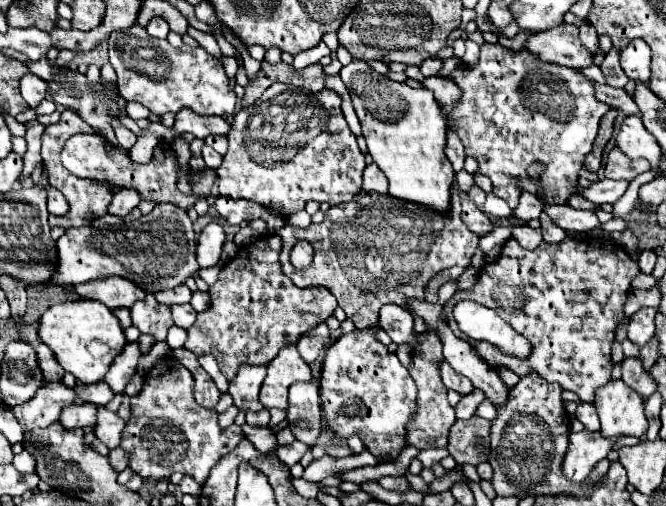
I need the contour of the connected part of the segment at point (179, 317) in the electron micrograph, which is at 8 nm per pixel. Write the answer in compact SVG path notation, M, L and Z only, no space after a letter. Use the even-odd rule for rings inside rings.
M190 303L172 305L172 319L174 319L174 325L178 325L182 329L188 329L196 321L196 311L192 309Z

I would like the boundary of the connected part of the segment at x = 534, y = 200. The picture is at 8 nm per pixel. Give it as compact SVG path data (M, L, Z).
M522 193L520 195L520 205L512 211L512 215L520 221L530 221L530 219L538 219L542 211L544 211L544 201L542 199L538 199L536 195L530 195L530 193Z

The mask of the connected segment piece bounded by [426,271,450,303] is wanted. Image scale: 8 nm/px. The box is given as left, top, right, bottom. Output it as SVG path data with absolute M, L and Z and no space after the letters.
M450 271L438 273L438 275L428 283L428 287L426 287L426 299L428 299L430 303L438 303L438 289L448 281L448 275L450 275Z

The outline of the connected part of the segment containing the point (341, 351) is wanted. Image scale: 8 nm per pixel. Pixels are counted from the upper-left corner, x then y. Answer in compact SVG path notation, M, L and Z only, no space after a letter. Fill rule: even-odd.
M372 331L340 335L326 351L322 365L322 413L332 435L348 439L358 435L364 447L378 459L398 459L408 447L406 425L416 415L418 389L398 357L382 345Z

